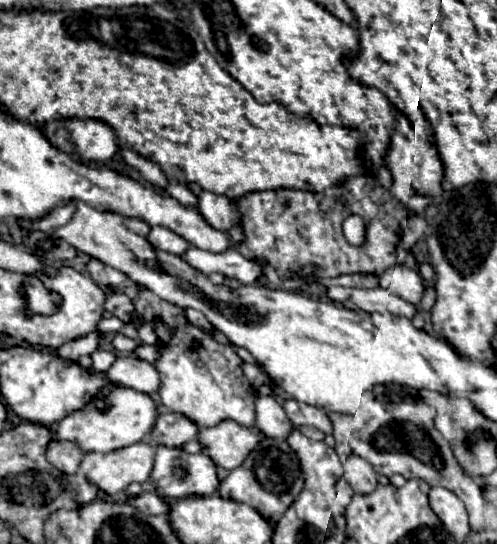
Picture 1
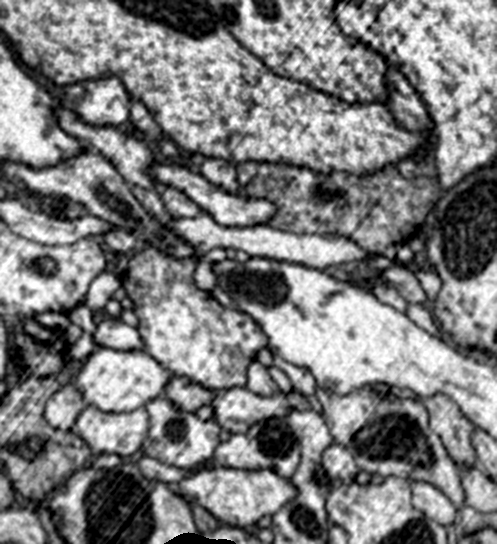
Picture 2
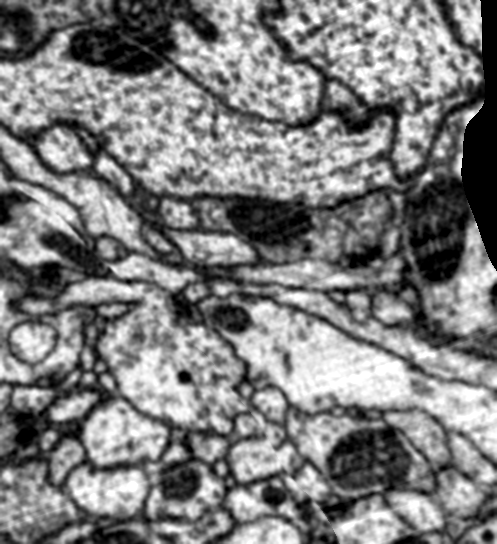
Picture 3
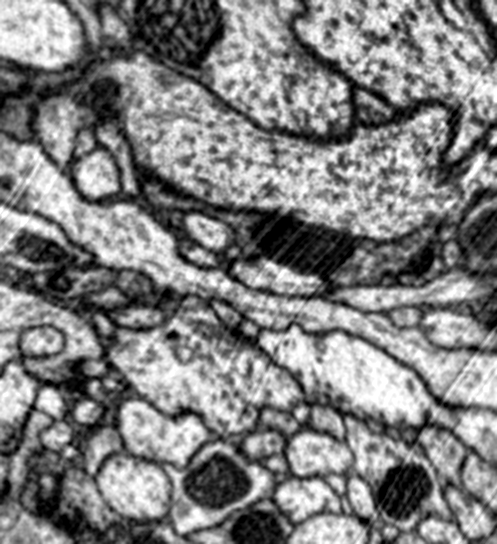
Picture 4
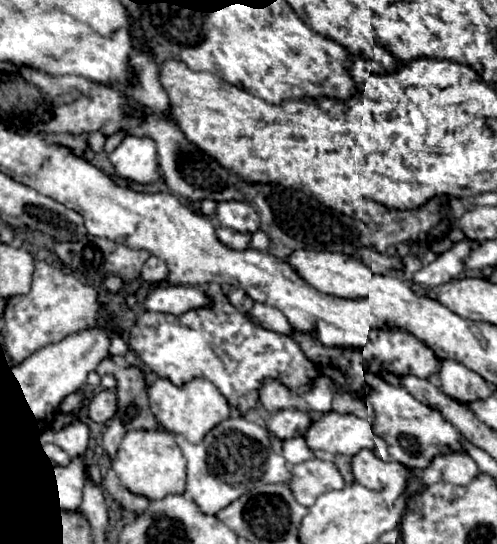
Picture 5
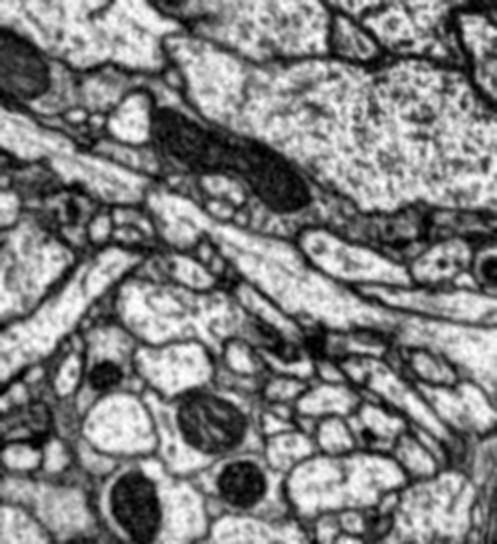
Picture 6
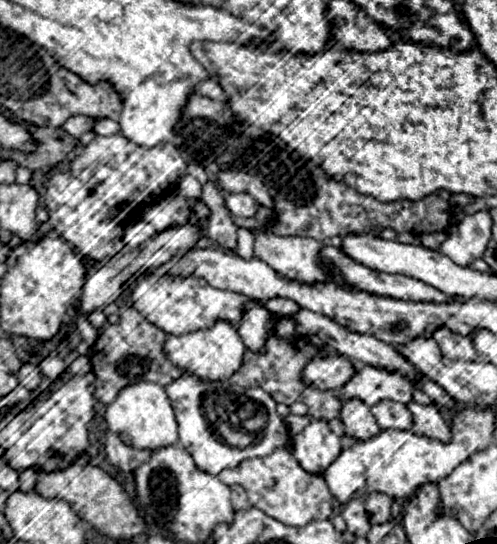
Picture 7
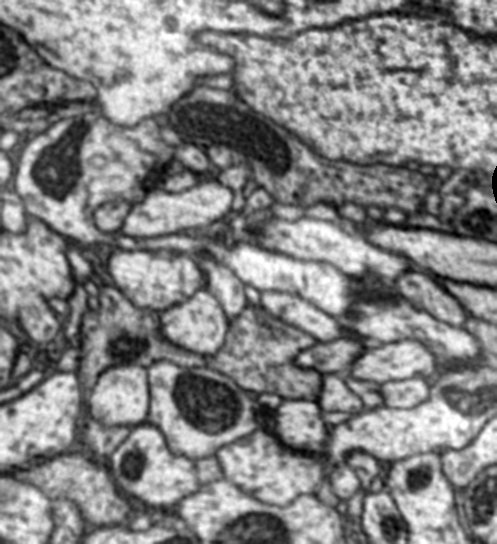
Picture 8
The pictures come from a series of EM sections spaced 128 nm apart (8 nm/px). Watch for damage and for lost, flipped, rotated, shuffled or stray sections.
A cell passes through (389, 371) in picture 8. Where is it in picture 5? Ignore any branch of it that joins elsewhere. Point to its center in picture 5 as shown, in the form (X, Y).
(340, 433)

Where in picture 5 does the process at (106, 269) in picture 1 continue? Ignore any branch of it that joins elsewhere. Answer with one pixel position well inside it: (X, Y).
(174, 299)

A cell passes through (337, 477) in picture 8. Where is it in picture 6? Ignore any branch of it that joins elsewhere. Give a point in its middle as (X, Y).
(328, 527)

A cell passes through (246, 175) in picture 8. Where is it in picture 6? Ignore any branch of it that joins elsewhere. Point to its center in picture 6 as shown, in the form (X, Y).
(222, 210)

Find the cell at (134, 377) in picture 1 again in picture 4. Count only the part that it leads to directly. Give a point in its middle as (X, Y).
(88, 414)

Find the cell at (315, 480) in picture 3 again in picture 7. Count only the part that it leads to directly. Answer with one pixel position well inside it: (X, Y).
(360, 425)

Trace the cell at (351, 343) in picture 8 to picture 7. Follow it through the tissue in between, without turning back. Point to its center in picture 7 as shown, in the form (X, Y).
(322, 373)

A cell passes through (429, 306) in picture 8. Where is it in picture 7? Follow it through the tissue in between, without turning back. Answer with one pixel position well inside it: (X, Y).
(452, 345)

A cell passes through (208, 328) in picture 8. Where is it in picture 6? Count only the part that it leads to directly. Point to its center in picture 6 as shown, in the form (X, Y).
(179, 367)

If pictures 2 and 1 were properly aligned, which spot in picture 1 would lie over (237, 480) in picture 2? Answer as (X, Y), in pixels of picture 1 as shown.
(246, 508)

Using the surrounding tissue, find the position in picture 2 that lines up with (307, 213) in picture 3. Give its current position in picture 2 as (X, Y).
(355, 187)

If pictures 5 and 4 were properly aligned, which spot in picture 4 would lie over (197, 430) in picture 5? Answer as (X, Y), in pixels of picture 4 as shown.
(181, 448)

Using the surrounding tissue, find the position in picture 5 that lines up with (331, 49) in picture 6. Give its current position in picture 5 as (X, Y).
(340, 77)

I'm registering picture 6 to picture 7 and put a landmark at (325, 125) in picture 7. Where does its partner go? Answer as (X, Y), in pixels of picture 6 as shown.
(312, 128)

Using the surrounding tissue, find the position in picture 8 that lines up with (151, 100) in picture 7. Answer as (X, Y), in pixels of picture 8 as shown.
(129, 83)

